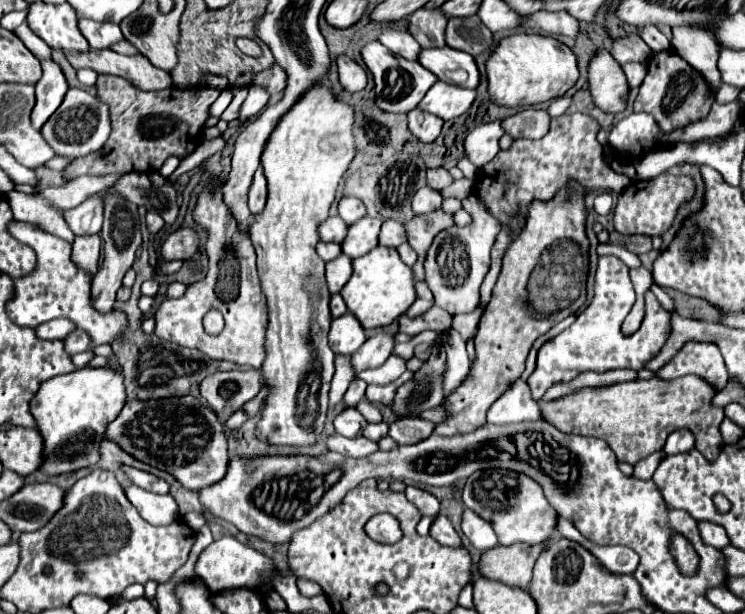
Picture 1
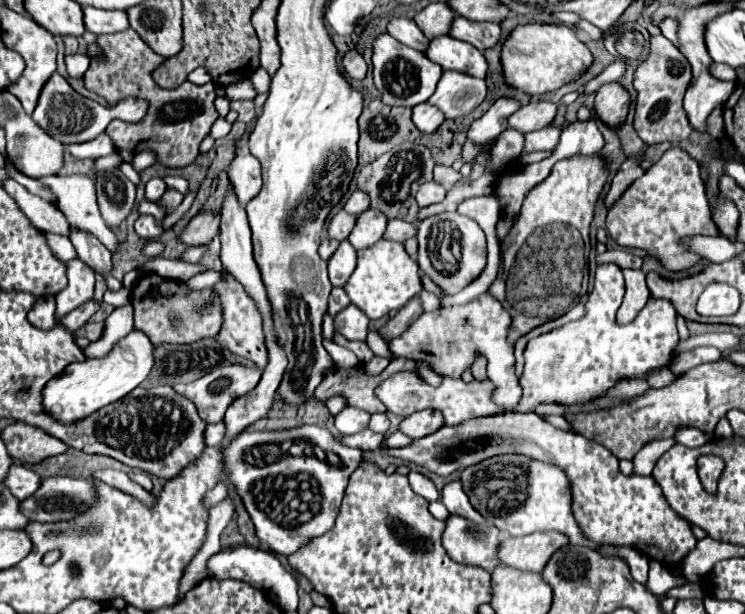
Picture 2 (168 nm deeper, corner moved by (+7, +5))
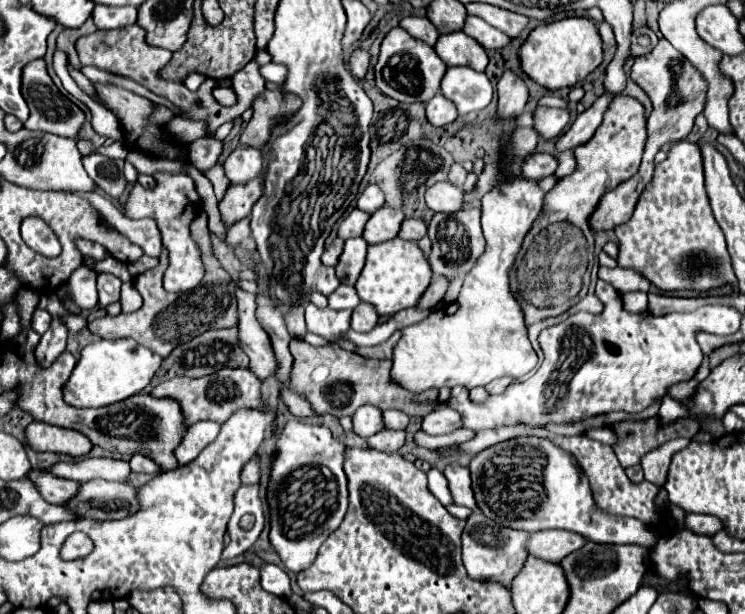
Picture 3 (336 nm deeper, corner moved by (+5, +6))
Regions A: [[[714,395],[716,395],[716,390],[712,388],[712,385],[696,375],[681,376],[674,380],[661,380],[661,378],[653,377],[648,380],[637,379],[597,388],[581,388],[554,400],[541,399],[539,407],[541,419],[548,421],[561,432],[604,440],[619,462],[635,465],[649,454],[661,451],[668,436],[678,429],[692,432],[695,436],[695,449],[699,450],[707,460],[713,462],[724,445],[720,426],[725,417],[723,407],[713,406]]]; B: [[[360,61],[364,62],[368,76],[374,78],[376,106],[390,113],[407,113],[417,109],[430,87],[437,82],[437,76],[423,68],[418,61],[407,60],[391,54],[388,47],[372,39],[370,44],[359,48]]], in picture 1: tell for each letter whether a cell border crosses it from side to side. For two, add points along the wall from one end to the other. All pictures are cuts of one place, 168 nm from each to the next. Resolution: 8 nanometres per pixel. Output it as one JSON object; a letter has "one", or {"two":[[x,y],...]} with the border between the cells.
{"A":"one","B":"one"}

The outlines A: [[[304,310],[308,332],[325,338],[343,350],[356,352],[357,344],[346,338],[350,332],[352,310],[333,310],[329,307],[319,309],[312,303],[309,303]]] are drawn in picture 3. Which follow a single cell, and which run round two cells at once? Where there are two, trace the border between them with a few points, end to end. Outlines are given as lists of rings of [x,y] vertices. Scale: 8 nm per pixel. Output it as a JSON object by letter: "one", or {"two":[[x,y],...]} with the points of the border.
{"A":"one"}

